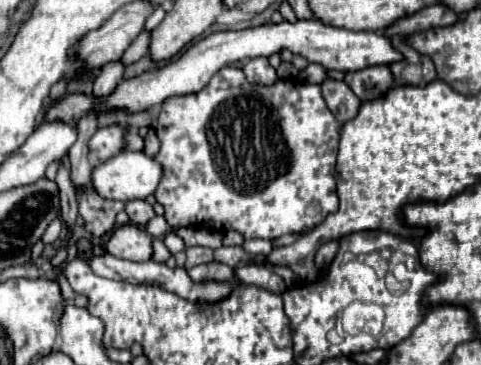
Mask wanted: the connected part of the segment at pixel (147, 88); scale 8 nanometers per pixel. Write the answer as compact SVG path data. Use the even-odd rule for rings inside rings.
M319 19L297 21L297 23L283 21L279 25L263 25L263 27L243 29L243 31L219 31L197 41L177 61L171 61L165 67L147 71L139 77L121 81L109 97L97 99L97 97L85 97L83 93L75 93L75 95L63 97L61 101L55 101L49 107L45 121L59 119L65 123L77 123L91 109L99 109L101 113L115 107L127 109L127 111L153 109L153 107L159 107L171 95L187 95L187 93L201 91L221 67L231 65L233 61L245 61L251 57L269 57L273 53L279 53L281 49L289 49L295 55L303 55L309 63L319 63L327 69L339 69L343 73L359 71L371 65L391 65L403 59L403 55L395 47L395 41L391 41L381 33L347 31L347 29L325 25Z

